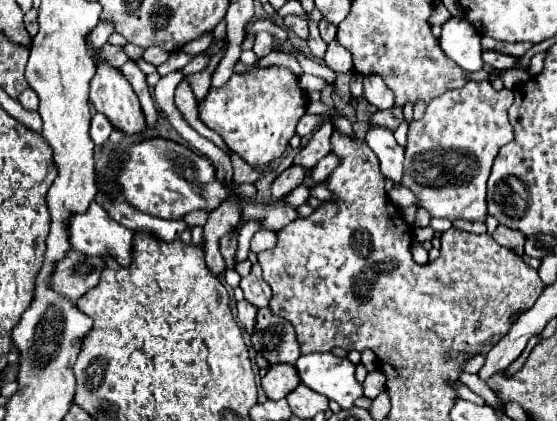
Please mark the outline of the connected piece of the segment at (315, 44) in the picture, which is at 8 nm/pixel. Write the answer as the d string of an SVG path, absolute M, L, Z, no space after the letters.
M309 23L309 33L311 33L311 37L309 37L307 45L309 45L311 53L313 53L317 59L321 59L321 57L327 53L327 43L321 39L319 29L317 29L315 23Z

